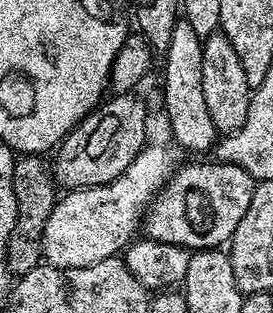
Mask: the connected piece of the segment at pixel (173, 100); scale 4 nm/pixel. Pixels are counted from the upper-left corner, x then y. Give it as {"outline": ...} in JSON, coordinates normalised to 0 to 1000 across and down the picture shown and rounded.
{"outline":[[[656,64],[630,89],[630,128],[601,176],[608,227],[593,236],[593,326],[608,335],[623,428],[656,454],[648,463],[670,482],[755,479],[766,466],[773,476],[806,438],[791,396],[777,396],[762,329],[747,323],[747,256],[733,243],[744,131],[733,115],[718,115],[703,77]]]}

